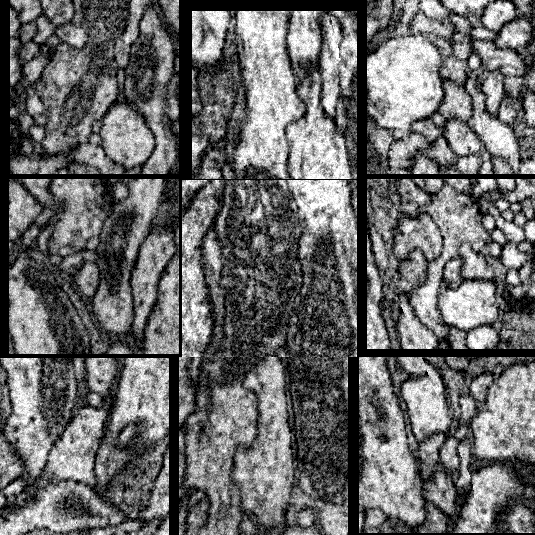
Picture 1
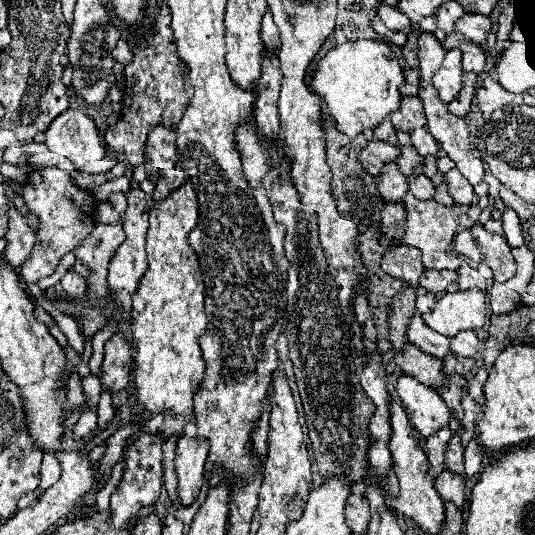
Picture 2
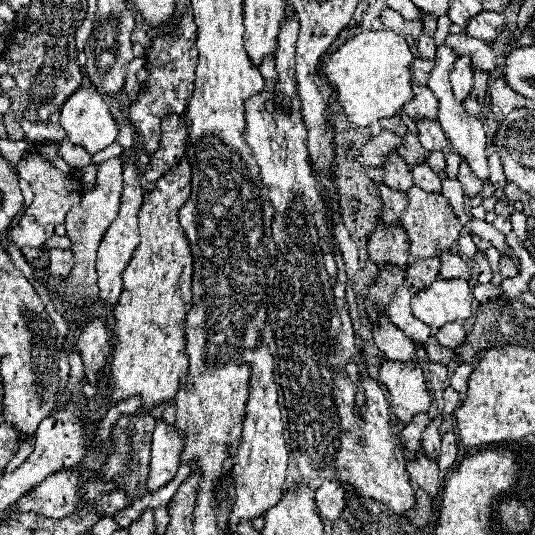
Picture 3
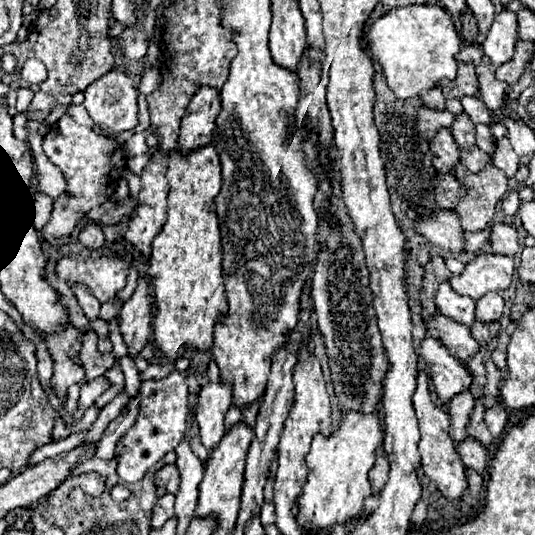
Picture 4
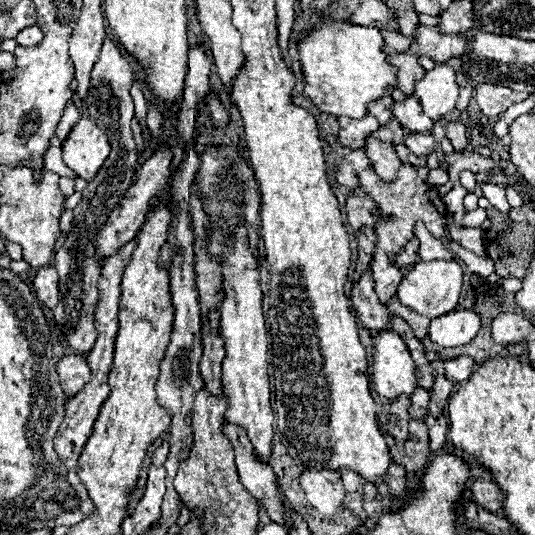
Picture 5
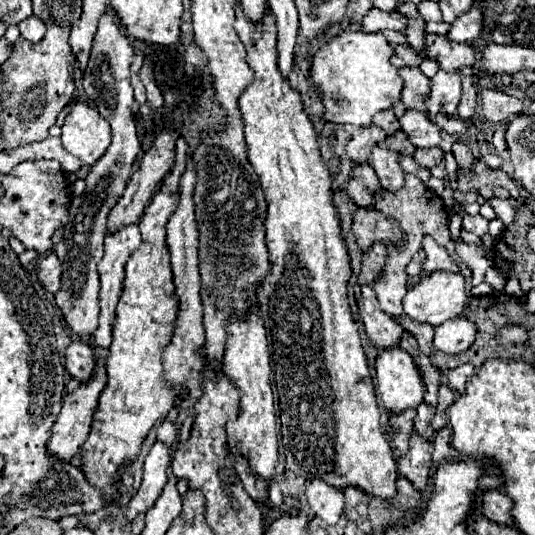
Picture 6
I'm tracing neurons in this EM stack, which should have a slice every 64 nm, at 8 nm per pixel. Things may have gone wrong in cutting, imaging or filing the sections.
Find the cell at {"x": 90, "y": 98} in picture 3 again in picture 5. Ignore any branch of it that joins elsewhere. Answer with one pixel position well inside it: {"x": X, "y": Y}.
{"x": 87, "y": 148}

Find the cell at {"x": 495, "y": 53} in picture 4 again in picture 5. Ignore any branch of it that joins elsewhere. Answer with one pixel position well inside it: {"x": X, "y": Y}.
{"x": 438, "y": 91}

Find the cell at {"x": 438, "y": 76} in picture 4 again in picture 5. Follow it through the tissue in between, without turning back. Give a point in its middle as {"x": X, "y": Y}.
{"x": 344, "y": 65}

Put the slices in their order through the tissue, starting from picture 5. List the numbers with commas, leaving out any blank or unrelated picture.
5, 6, 1, 3, 2, 4

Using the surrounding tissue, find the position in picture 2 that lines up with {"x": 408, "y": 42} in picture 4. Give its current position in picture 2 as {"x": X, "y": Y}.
{"x": 359, "y": 80}

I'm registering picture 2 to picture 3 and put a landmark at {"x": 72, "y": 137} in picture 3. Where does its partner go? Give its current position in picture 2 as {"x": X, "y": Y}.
{"x": 74, "y": 167}

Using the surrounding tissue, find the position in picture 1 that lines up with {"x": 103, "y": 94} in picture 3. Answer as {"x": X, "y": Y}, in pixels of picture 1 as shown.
{"x": 143, "y": 104}

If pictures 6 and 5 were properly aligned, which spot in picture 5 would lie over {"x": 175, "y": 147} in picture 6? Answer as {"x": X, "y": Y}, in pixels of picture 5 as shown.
{"x": 176, "y": 156}

